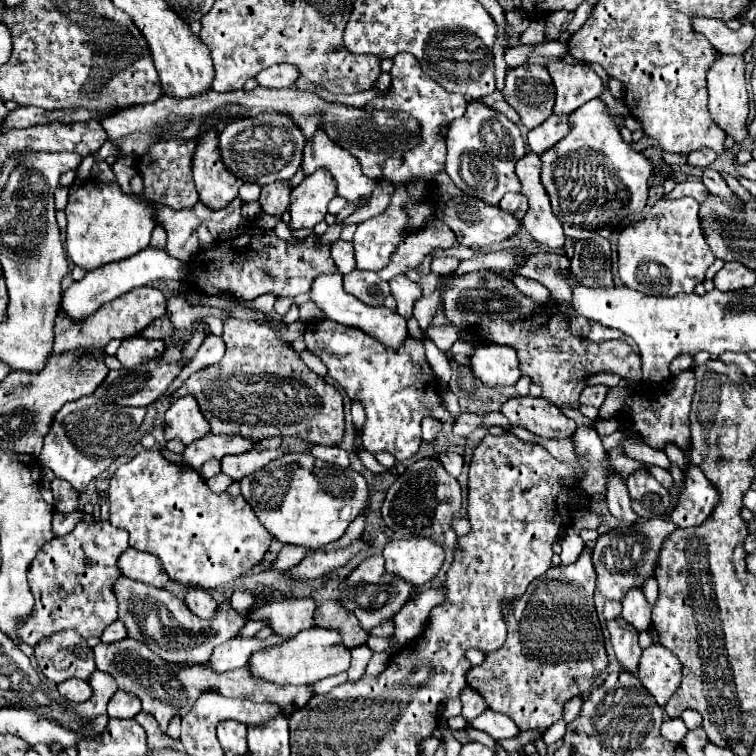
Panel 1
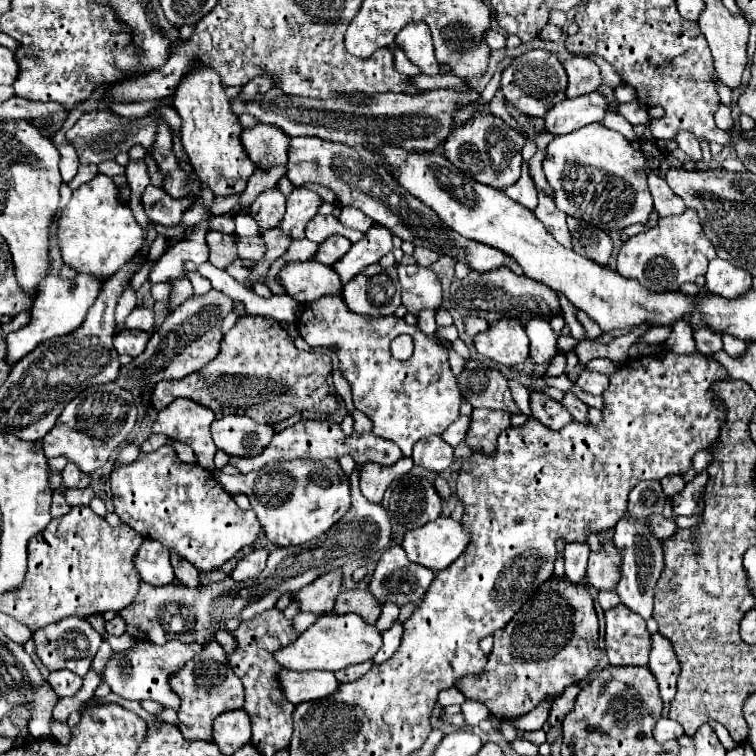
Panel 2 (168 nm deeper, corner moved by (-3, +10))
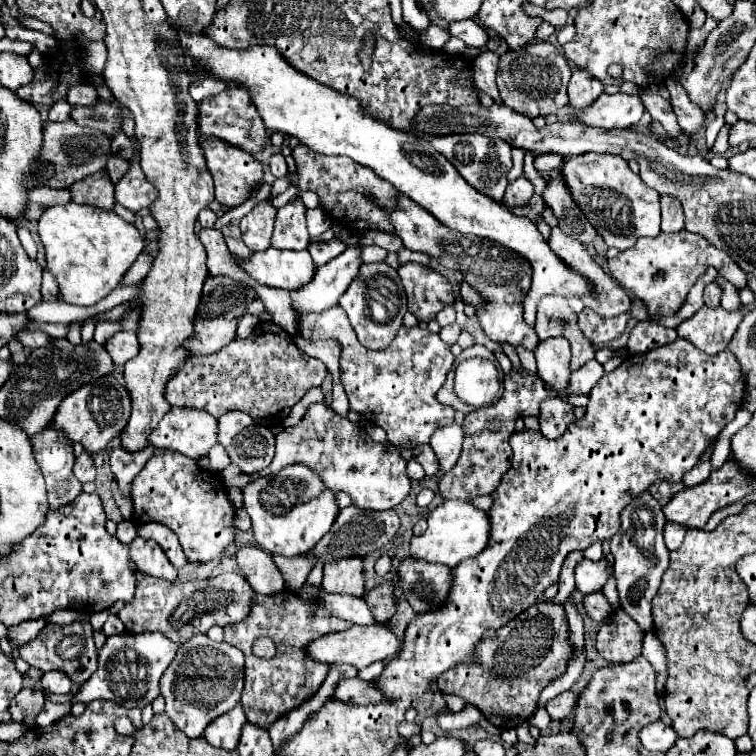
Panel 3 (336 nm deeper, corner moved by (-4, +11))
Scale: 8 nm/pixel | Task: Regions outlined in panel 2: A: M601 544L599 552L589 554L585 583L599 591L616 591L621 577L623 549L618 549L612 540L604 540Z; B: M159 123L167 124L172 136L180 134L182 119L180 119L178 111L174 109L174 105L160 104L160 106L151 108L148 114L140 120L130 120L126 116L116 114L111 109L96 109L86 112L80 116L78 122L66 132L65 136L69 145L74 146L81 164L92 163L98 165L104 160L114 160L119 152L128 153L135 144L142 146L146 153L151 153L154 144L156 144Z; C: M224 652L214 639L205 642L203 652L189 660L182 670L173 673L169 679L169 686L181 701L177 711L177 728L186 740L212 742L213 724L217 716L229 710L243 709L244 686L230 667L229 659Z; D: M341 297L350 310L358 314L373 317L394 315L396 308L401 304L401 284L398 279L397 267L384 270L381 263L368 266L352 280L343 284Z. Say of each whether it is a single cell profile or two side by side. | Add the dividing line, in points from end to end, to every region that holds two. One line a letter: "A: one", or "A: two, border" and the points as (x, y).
A: one
B: one
C: one
D: one

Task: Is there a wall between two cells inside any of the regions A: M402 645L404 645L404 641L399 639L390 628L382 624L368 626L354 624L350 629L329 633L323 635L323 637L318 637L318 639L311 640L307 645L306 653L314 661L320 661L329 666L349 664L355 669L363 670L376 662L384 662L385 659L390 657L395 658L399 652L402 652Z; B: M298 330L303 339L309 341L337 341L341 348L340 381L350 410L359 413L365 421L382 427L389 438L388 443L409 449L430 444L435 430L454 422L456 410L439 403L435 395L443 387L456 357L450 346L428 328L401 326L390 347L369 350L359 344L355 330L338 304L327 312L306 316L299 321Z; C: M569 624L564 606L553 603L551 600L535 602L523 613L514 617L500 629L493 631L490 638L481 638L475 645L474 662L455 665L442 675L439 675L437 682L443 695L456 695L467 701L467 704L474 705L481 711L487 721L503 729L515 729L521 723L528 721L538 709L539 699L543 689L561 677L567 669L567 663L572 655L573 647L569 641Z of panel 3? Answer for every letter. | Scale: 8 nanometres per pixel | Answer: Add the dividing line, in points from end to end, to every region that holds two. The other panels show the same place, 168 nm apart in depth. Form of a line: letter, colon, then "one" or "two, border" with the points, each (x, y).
A: one
B: one
C: one

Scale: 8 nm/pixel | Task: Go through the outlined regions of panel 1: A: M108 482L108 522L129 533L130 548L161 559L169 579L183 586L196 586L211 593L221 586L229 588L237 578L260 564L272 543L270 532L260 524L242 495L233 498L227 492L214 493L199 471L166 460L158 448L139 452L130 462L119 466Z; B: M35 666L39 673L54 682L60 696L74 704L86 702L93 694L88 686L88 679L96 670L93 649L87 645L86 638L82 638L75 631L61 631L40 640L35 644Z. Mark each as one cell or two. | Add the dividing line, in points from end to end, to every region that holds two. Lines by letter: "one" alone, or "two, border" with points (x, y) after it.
A: one
B: two, border (87, 681), (71, 677), (56, 685)

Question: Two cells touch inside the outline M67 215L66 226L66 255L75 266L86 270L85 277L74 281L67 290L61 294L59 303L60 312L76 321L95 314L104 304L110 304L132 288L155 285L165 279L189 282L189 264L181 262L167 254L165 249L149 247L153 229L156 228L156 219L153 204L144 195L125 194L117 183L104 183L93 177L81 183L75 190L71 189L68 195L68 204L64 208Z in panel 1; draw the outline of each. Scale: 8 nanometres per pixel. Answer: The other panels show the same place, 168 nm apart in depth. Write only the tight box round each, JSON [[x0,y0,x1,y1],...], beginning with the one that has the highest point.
[[64,177,156,271],[59,248,190,321]]

